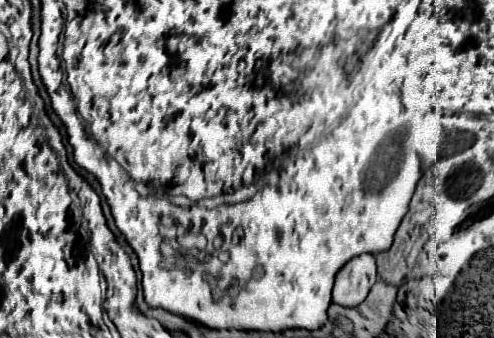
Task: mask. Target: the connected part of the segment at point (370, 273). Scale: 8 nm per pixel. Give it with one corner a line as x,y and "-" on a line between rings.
374,256
352,258
338,274
334,282
332,302
340,306
358,306
376,282
376,260

